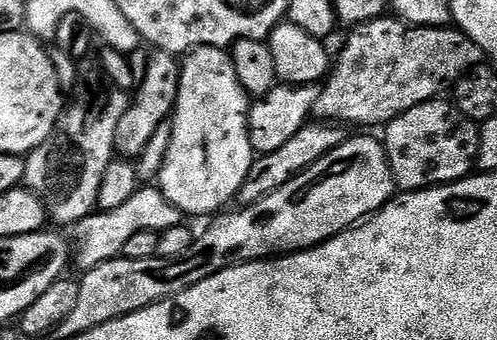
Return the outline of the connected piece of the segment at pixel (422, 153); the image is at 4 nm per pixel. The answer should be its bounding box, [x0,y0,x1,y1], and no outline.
[383,99,481,193]

